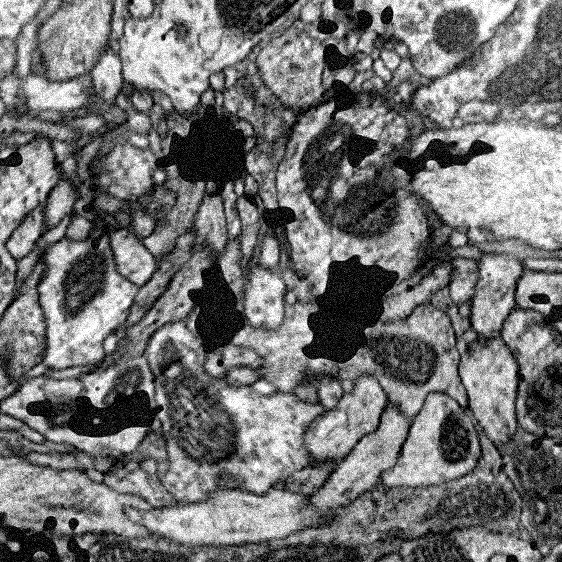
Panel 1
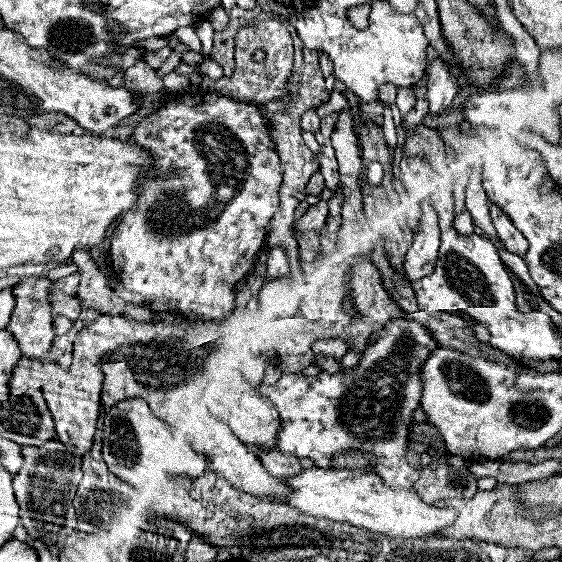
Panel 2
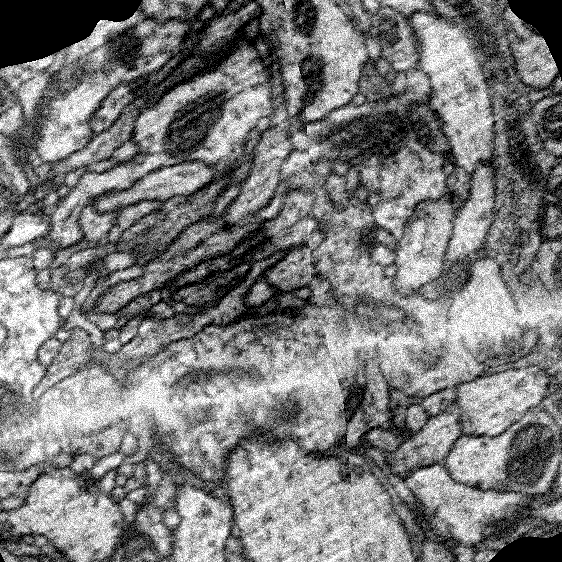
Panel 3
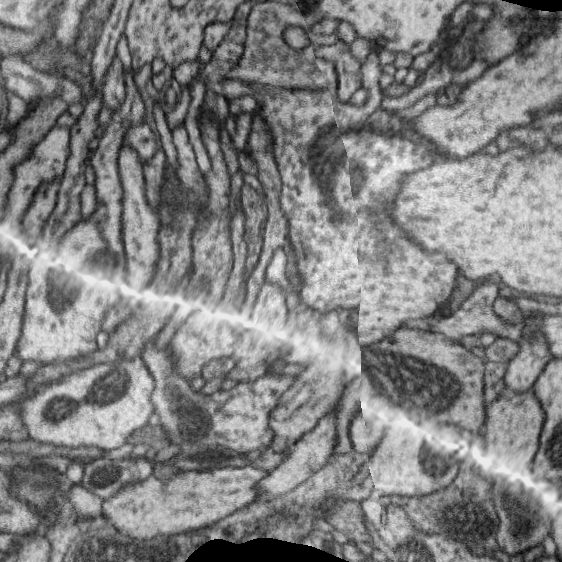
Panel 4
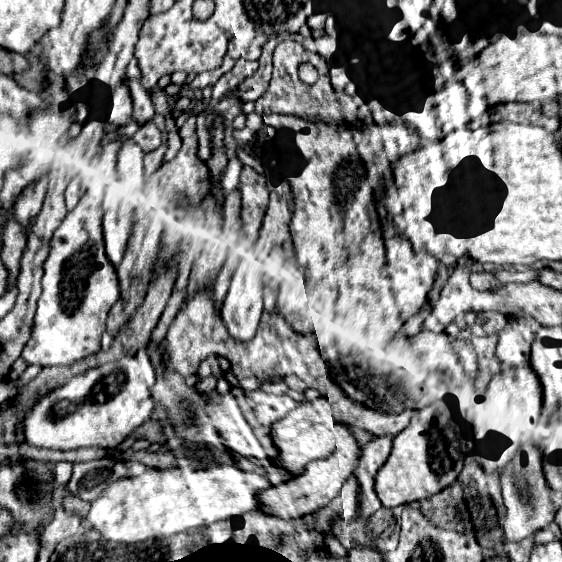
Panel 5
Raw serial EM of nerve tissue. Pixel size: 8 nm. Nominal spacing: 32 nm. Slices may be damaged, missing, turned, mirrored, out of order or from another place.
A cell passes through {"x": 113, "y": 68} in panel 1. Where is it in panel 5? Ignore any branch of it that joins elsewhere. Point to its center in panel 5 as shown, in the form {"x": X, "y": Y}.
{"x": 120, "y": 107}

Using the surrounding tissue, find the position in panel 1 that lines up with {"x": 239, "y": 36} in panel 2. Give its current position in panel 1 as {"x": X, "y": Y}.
{"x": 317, "y": 47}

